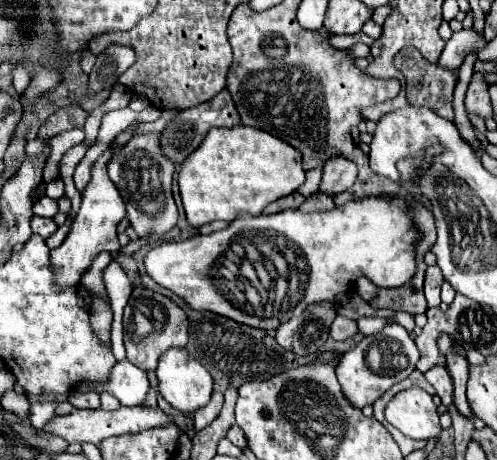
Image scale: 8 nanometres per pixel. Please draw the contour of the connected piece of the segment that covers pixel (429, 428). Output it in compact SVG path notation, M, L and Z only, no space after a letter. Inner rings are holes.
M419 387L397 393L385 407L385 419L411 439L439 439L441 423L431 395Z

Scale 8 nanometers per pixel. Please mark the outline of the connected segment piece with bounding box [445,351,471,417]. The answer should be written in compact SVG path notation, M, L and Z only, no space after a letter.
M449 351L445 355L445 359L447 359L447 371L449 371L449 375L453 379L453 387L455 387L455 391L453 391L455 399L453 401L455 401L457 409L459 409L459 413L469 417L471 409L469 409L467 399L465 399L465 383L469 379L469 363L467 363L465 357L461 357L455 351Z

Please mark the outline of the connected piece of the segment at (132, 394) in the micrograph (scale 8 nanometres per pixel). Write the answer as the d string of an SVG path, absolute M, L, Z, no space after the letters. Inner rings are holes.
M123 359L113 367L111 379L107 383L107 391L111 391L111 395L115 395L123 407L143 405L149 389L151 385L147 373L129 359Z

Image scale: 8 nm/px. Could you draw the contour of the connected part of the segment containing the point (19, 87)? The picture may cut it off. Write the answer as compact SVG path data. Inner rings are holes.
M17 63L12 70L13 86L21 94L29 85L30 78L27 69L22 63Z

